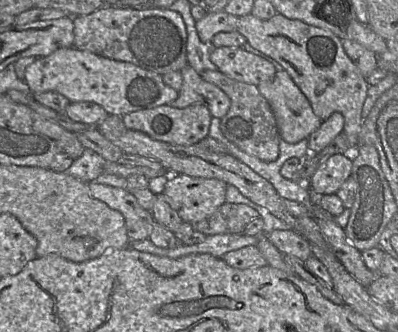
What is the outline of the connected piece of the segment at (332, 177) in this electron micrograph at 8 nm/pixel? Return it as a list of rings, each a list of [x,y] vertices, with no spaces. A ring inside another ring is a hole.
[[[334,154],[320,164],[308,181],[315,195],[336,194],[351,176],[352,154]]]

